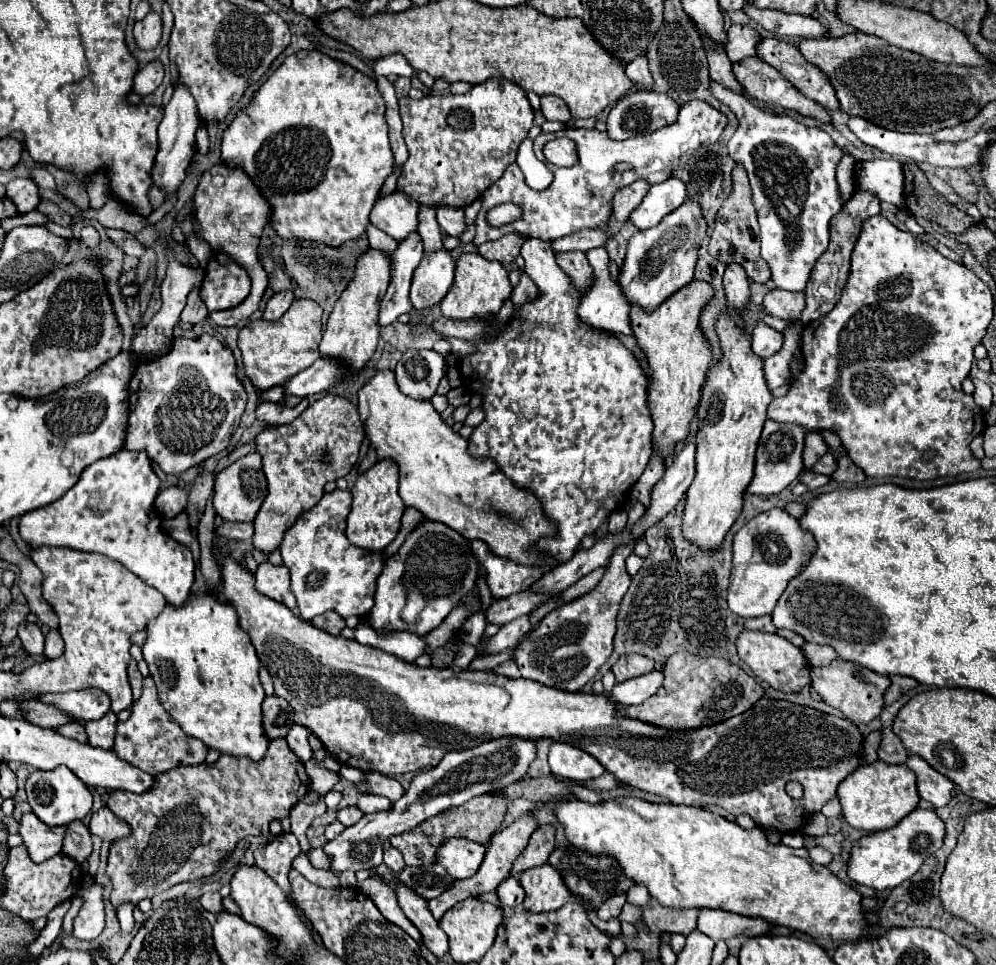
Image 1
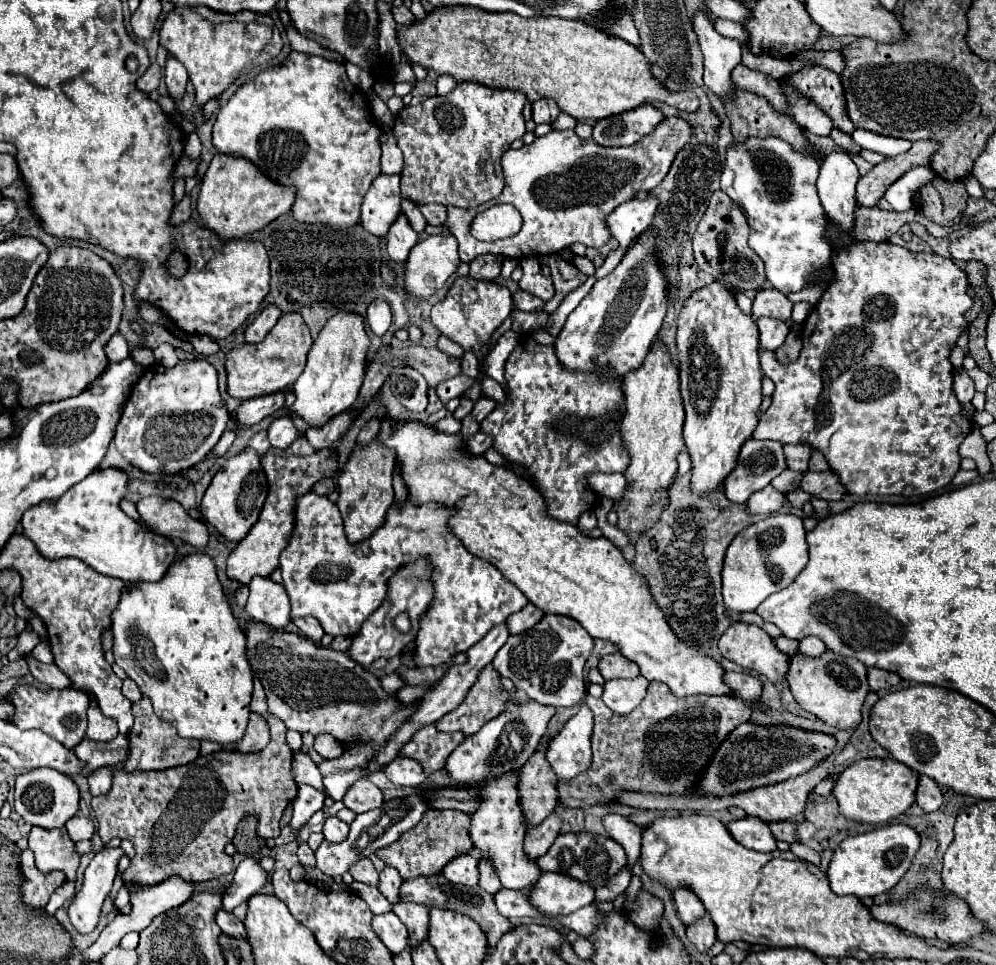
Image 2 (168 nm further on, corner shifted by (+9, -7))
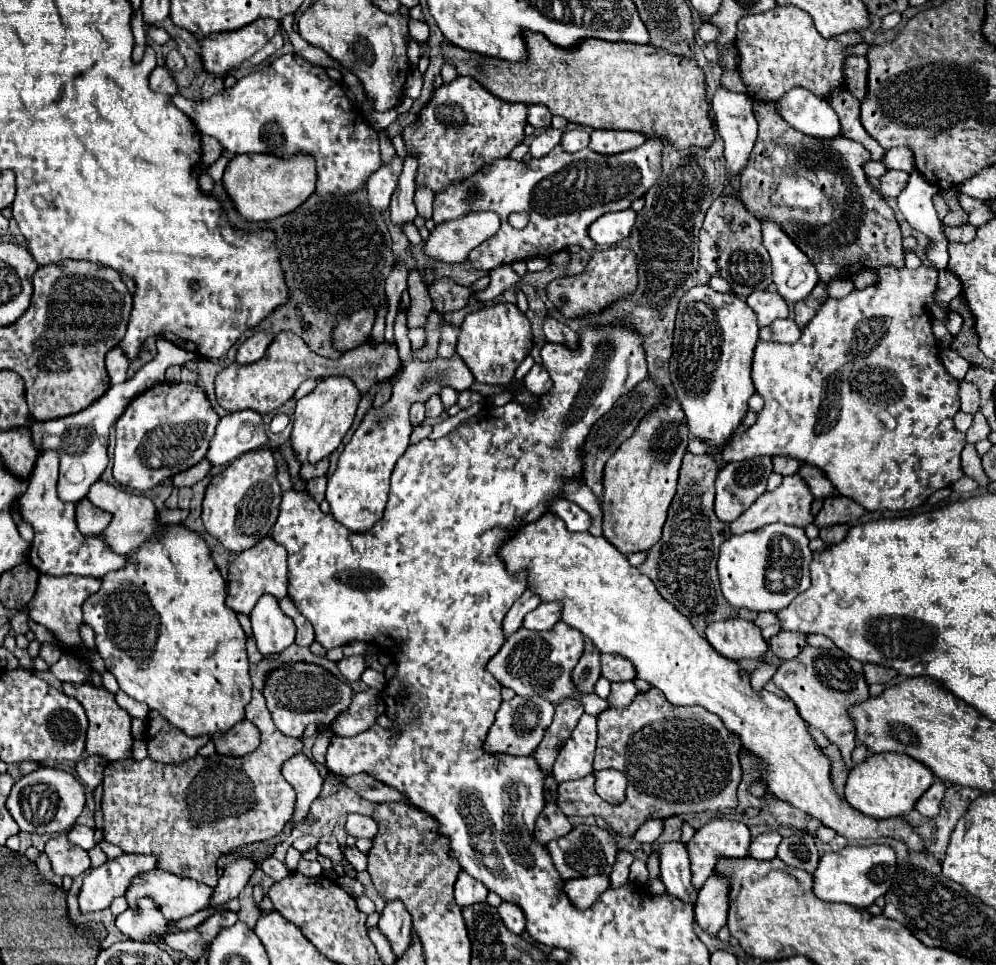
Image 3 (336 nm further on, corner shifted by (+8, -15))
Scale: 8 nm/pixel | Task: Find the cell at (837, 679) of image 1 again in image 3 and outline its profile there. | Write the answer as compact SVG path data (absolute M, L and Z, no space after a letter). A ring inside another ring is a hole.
M806 646L796 656L796 660L782 662L772 680L796 704L800 716L808 724L822 730L824 736L840 748L846 768L850 770L852 768L850 752L856 746L856 732L854 732L854 720L850 720L848 708L852 708L854 704L860 704L868 698L868 684L864 680L862 662L854 660L852 656L844 654L838 648L822 650L822 648Z

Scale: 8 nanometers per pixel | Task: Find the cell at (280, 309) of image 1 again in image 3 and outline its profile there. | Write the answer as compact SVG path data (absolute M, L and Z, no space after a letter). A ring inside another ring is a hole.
M256 332L254 336L250 336L248 340L244 340L238 348L236 354L236 362L240 364L252 364L256 360L260 360L268 348L268 344L272 342L272 334L270 332Z

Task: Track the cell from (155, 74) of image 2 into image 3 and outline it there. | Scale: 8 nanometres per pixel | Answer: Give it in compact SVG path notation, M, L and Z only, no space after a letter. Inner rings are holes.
M156 66L152 70L152 74L150 74L150 88L154 92L162 92L162 94L176 94L178 92L172 74L166 68L162 68L162 66Z

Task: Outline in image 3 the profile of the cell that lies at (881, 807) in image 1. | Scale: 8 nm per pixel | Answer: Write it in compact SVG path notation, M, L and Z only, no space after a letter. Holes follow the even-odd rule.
M870 754L864 762L856 764L850 770L844 786L844 800L850 802L854 810L874 820L896 818L908 814L914 808L916 800L932 786L932 782L934 774L906 754Z

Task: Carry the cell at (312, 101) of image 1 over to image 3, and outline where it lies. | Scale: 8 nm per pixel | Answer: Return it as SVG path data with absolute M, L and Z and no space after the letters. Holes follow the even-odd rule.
M284 54L268 68L238 80L230 90L216 94L210 100L192 102L180 94L172 96L176 108L194 120L202 134L216 138L230 154L272 154L282 160L304 154L316 162L316 196L346 196L366 186L368 178L382 166L378 150L378 132L370 128L364 116L356 110L344 92L344 86L326 74L324 66L316 66L298 54Z

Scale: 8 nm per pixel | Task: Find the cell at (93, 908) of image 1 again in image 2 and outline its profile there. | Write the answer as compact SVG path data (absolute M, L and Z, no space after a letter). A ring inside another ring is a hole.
M103 848L85 868L83 886L69 906L69 918L81 934L95 930L101 904L111 892L113 880L117 876L117 864L123 854L125 852L121 848Z

